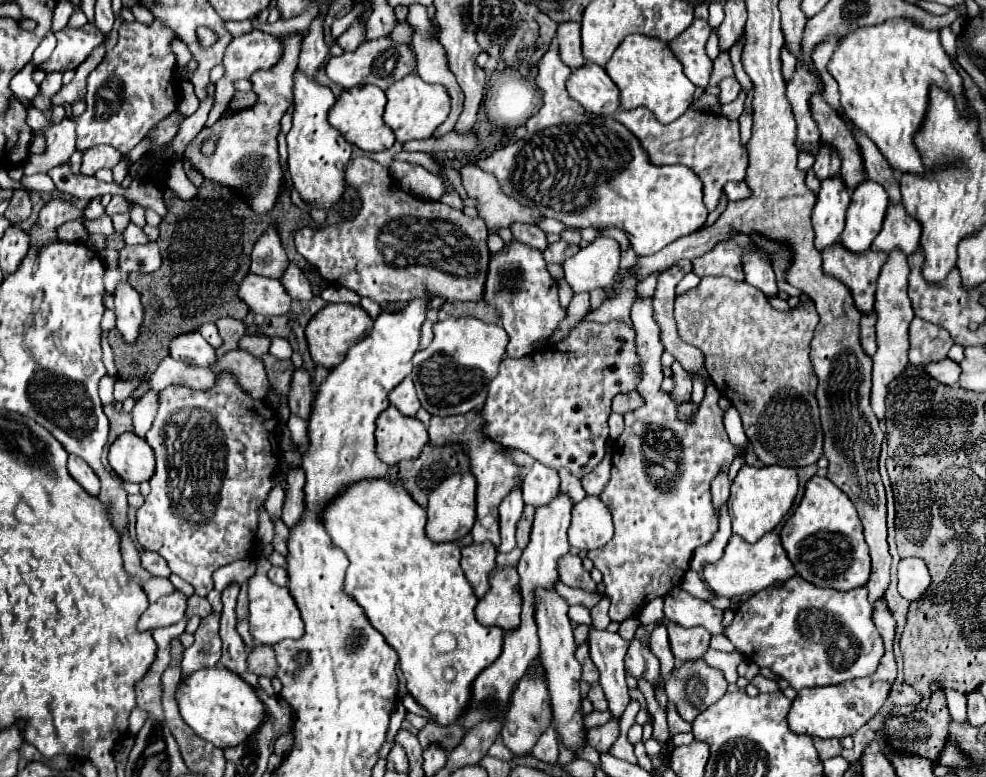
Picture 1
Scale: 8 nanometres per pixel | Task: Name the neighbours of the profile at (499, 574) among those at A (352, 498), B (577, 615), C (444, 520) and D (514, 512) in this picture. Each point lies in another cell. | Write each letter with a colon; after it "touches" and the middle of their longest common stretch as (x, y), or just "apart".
A: touches (482, 623)
B: apart
C: apart
D: apart

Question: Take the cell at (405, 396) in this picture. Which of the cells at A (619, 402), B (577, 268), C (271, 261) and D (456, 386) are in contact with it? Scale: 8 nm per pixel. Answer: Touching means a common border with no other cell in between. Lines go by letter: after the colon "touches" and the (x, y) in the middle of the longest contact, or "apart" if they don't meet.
A: apart
B: apart
C: apart
D: touches (415, 390)

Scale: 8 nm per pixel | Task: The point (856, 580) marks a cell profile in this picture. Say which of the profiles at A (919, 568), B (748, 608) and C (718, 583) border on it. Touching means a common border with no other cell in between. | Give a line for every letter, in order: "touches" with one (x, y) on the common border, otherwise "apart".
A: apart
B: touches (827, 587)
C: touches (787, 554)

